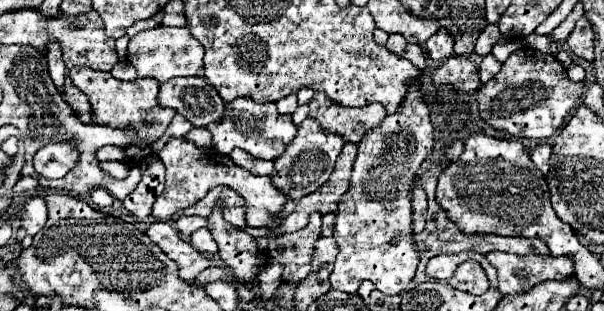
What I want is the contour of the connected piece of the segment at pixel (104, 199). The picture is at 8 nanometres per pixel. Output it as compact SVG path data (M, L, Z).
M95 188L92 191L92 201L96 205L101 207L101 209L103 209L103 207L111 207L111 203L113 203L113 197L111 197L111 195L109 195L105 189Z

